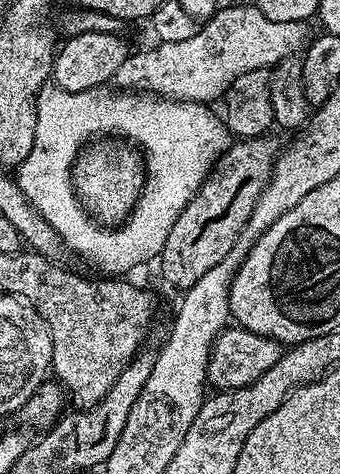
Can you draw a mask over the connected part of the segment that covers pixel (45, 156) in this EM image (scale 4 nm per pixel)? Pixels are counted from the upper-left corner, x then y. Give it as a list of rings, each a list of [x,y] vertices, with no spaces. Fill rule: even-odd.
[[[54,85],[44,86],[37,101],[37,133],[35,144],[17,169],[19,188],[29,197],[31,204],[57,229],[68,252],[76,251],[87,263],[96,267],[96,272],[107,277],[123,277],[134,267],[142,263],[158,260],[163,254],[163,246],[169,237],[169,229],[177,225],[177,217],[189,205],[194,195],[199,194],[202,185],[219,160],[227,153],[233,142],[233,136],[227,130],[227,124],[211,112],[210,106],[201,103],[184,103],[174,99],[165,99],[150,93],[120,93],[110,86],[94,87],[81,93],[69,93]],[[94,135],[124,135],[135,143],[140,143],[141,155],[146,160],[146,183],[143,193],[137,201],[131,216],[119,226],[100,225],[81,204],[72,183],[72,167],[80,158],[79,150],[83,143],[90,141]]]

